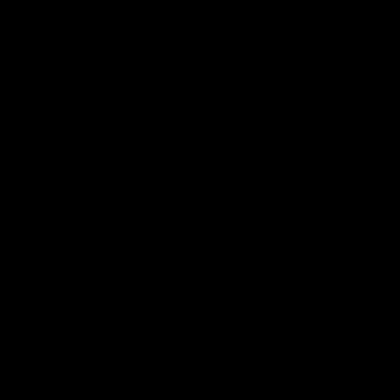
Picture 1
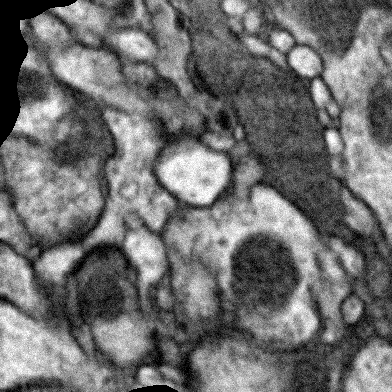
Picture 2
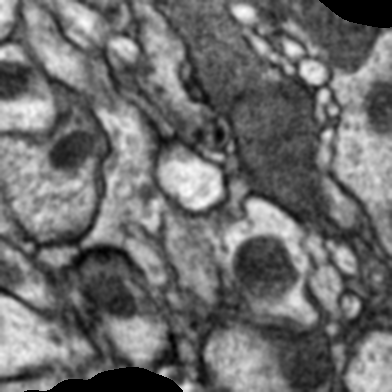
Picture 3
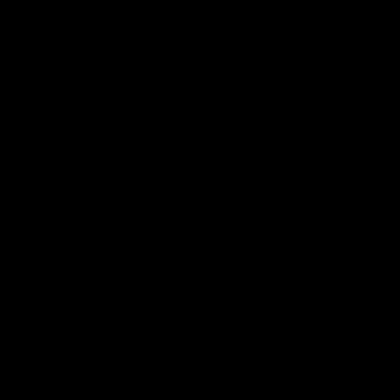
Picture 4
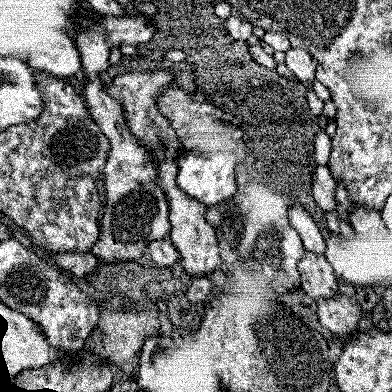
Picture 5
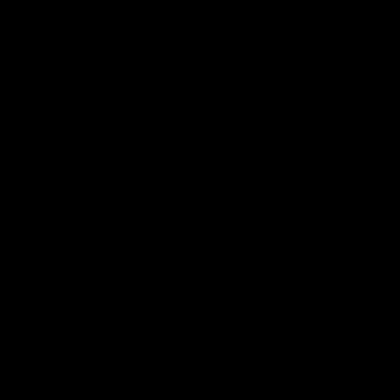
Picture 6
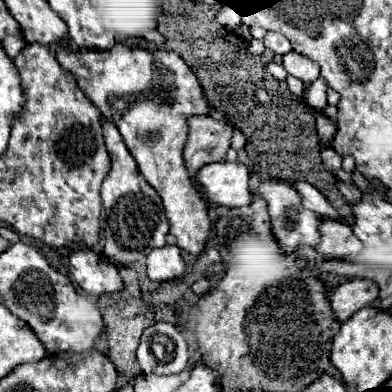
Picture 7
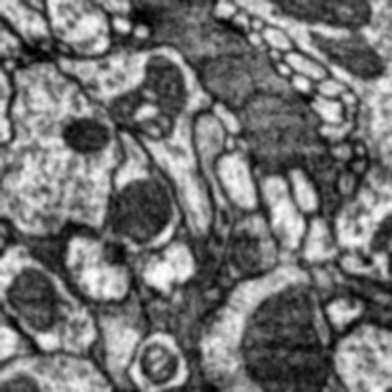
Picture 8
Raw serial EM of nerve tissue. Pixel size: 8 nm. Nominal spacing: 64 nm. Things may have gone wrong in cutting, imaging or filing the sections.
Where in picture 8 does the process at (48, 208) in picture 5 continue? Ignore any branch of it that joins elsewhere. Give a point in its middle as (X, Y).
(56, 173)

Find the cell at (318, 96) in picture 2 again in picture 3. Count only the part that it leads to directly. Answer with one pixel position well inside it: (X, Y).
(323, 96)

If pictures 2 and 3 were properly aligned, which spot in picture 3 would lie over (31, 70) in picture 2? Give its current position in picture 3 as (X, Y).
(25, 66)

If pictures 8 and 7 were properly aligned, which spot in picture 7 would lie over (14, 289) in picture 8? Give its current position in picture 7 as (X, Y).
(18, 289)

